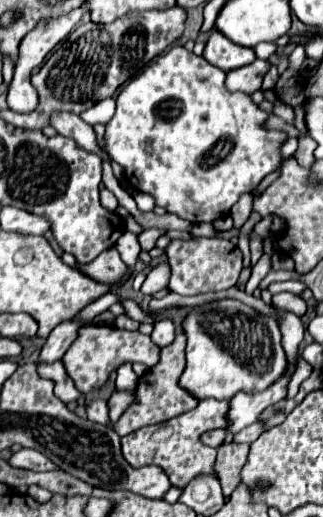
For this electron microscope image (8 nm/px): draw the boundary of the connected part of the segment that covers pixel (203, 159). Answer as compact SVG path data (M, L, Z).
M175 46L157 56L143 72L129 78L119 88L117 110L105 130L105 150L121 164L127 182L135 190L151 194L157 200L157 206L163 206L193 224L213 222L229 214L241 194L253 192L253 188L281 164L279 146L287 138L283 132L265 130L263 122L267 120L267 112L263 112L247 94L229 92L223 82L223 70L211 66L203 56L197 56L183 46Z

